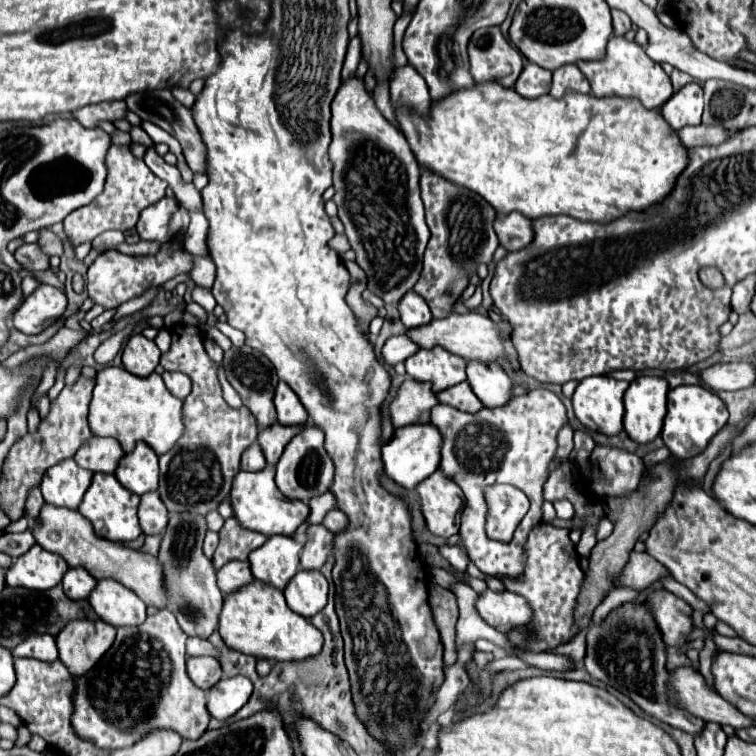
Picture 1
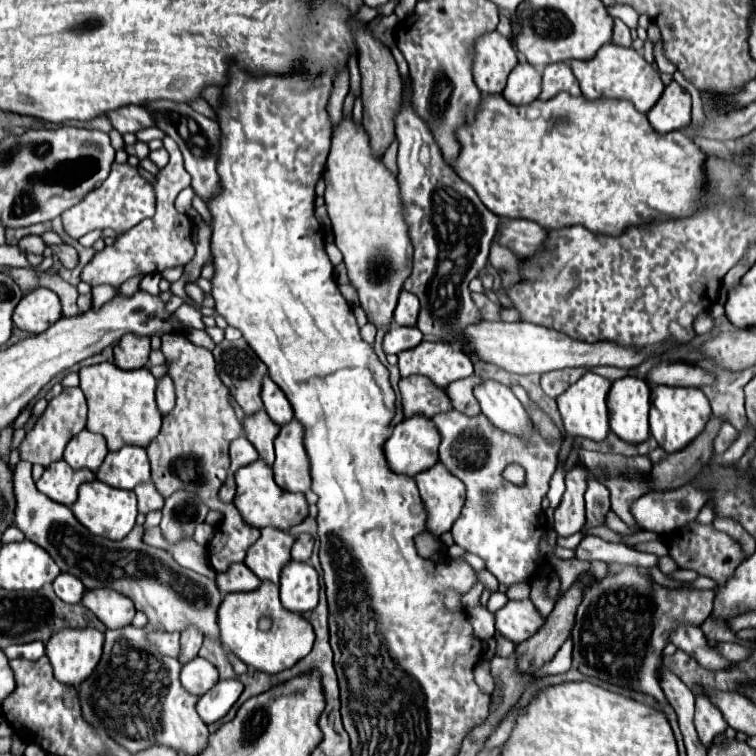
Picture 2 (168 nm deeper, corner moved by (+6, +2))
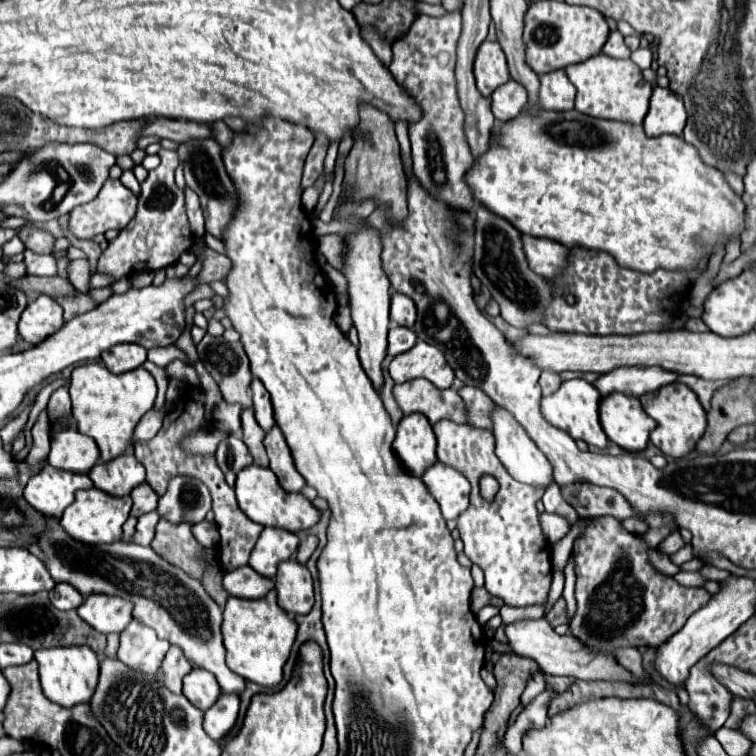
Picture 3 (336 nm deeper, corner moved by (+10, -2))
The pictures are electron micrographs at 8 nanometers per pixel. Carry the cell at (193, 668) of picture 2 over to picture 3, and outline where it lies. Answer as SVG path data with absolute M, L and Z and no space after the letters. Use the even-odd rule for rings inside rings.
M193 668L183 678L183 694L195 708L205 712L209 706L213 706L213 702L217 702L221 690L217 688L217 680L213 678L213 674L201 668Z

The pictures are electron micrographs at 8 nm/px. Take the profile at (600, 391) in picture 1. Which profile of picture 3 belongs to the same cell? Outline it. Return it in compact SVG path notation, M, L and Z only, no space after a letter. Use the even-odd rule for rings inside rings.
M567 380L551 396L545 396L541 400L541 414L545 414L545 420L551 426L565 430L573 440L583 440L589 446L603 450L607 448L609 438L605 436L601 422L599 422L599 400L601 400L601 394L597 392L593 384L585 380Z

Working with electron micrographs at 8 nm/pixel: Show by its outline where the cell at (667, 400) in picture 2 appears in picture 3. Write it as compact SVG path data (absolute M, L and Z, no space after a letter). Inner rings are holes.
M671 382L669 386L663 386L661 390L657 390L653 394L643 394L639 400L641 400L645 412L657 422L657 428L651 432L651 442L665 456L683 458L695 450L697 442L701 440L701 436L707 428L707 414L697 398L697 394L691 388L687 388L681 382Z

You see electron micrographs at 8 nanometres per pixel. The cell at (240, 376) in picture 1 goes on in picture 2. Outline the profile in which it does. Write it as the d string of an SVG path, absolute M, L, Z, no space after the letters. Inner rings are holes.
M243 338L237 342L223 340L215 346L213 356L219 378L229 388L231 396L235 396L243 412L249 416L263 410L261 386L267 374L267 366L257 358L249 344Z

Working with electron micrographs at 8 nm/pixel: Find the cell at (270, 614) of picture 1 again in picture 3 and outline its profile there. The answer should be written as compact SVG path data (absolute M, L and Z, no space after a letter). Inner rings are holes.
M271 590L265 598L245 600L229 596L223 610L223 642L227 648L227 666L235 674L259 686L277 686L283 678L283 666L289 658L291 646L295 642L297 624L295 620L279 608L277 594Z

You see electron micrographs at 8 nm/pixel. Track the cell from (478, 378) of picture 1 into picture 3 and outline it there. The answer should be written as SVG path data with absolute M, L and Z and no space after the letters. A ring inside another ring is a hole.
M497 408L491 414L491 420L493 420L493 434L497 440L497 458L503 462L507 472L519 482L548 488L553 481L553 466L545 458L545 454L541 454L541 450L537 450L537 446L525 434L525 430L519 426L519 422L505 408Z

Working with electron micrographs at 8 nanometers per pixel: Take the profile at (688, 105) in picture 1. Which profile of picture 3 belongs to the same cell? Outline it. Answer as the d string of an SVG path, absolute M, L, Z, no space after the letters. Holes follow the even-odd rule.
M653 88L649 100L649 112L643 120L643 130L649 136L663 136L663 134L681 134L685 128L687 112L683 106L681 96L673 94L669 88Z

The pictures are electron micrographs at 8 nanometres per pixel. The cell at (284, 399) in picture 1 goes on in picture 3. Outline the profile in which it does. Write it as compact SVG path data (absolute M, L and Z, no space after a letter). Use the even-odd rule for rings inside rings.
M253 378L251 380L251 392L253 392L253 408L255 408L255 418L259 422L259 426L269 432L275 424L275 418L273 418L273 406L271 406L271 398L269 398L269 392L265 390L265 386Z

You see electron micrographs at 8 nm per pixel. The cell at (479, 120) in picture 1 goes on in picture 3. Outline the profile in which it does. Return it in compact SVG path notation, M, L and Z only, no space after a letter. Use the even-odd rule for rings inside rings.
M539 110L537 116L531 116L529 112L521 112L517 118L511 122L505 122L499 126L499 144L491 144L491 148L473 164L471 172L467 174L467 182L473 190L473 196L479 204L489 208L495 214L501 214L507 218L521 234L529 234L533 238L549 238L557 240L559 244L567 248L587 248L587 250L603 250L609 252L617 264L625 268L635 268L639 272L655 272L657 268L667 268L667 270L695 270L703 258L711 258L713 250L717 244L727 246L731 238L739 238L741 230L745 230L745 204L739 194L733 192L733 188L727 184L723 172L719 172L713 166L707 166L701 162L697 156L697 150L689 146L681 136L659 136L659 138L649 138L643 132L643 126L635 126L629 122L619 122L619 120L599 120L585 116L577 110L569 112L547 112Z

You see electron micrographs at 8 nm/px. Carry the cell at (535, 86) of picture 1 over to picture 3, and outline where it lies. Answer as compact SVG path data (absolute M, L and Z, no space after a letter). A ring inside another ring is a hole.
M509 80L493 92L491 108L499 122L509 122L515 116L519 116L519 112L525 108L525 104L527 104L525 88L521 84L517 84L515 80Z

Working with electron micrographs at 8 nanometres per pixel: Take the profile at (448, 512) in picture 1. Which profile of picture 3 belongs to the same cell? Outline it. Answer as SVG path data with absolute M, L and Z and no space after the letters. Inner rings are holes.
M435 462L425 474L423 482L429 494L441 506L445 520L455 520L469 506L469 480L451 466Z

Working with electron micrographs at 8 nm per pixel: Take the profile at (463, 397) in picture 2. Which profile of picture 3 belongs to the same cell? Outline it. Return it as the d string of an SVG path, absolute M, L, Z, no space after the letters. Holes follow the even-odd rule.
M463 386L459 390L459 396L465 400L467 404L467 416L469 416L469 424L477 426L477 428L485 428L491 430L491 422L489 422L489 414L493 412L493 406L497 406L483 390L473 388L473 386Z

